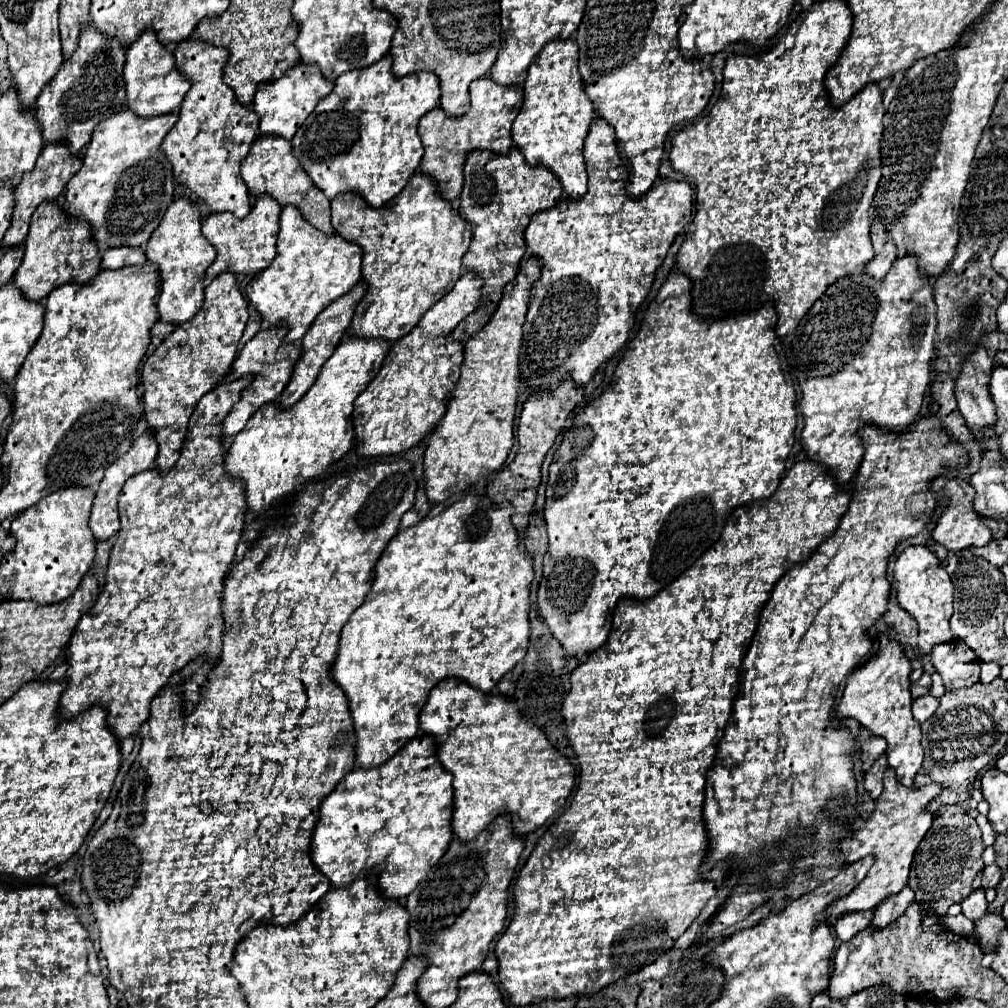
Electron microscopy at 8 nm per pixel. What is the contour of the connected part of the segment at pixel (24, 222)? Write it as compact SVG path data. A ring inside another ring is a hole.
M55 141L55 143L47 143L33 167L33 171L25 173L25 177L19 181L19 185L15 187L15 211L13 211L13 221L9 231L3 237L3 243L9 247L21 245L27 237L29 231L29 219L33 215L33 211L39 207L39 203L43 201L53 201L61 195L61 191L65 189L65 185L69 183L69 179L81 169L81 157L75 153L69 153L69 147L65 141Z

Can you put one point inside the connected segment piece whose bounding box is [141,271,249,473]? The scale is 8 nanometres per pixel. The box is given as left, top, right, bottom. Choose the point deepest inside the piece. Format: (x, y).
(199, 353)

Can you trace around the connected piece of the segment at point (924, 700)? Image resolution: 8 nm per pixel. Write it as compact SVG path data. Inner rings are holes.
M923 695L913 701L913 717L923 723L935 713L937 707L939 707L939 699L935 699L933 695Z

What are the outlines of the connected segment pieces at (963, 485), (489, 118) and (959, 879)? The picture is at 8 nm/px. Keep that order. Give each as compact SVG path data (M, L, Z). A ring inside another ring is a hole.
M951 479L945 487L943 487L943 493L947 493L949 497L949 505L947 509L943 511L943 515L939 517L935 529L933 529L933 539L937 543L941 543L947 551L961 551L961 549L967 549L967 547L981 547L981 545L987 545L993 535L991 535L991 529L983 523L983 519L975 513L973 509L973 499L975 499L975 491L973 487L967 483L967 481L961 481L961 479Z
M479 77L469 87L471 107L461 117L449 117L441 107L435 107L419 121L419 137L425 147L421 161L421 173L439 181L439 191L445 199L459 199L463 187L463 165L471 149L489 149L499 155L507 155L513 147L511 123L523 105L521 85L499 85L489 77Z
M945 805L935 813L931 829L919 843L911 873L909 887L915 891L915 899L921 901L921 915L947 915L953 903L961 903L971 893L971 883L975 875L985 867L981 853L985 845L981 841L981 831L973 817L967 815L961 805Z

